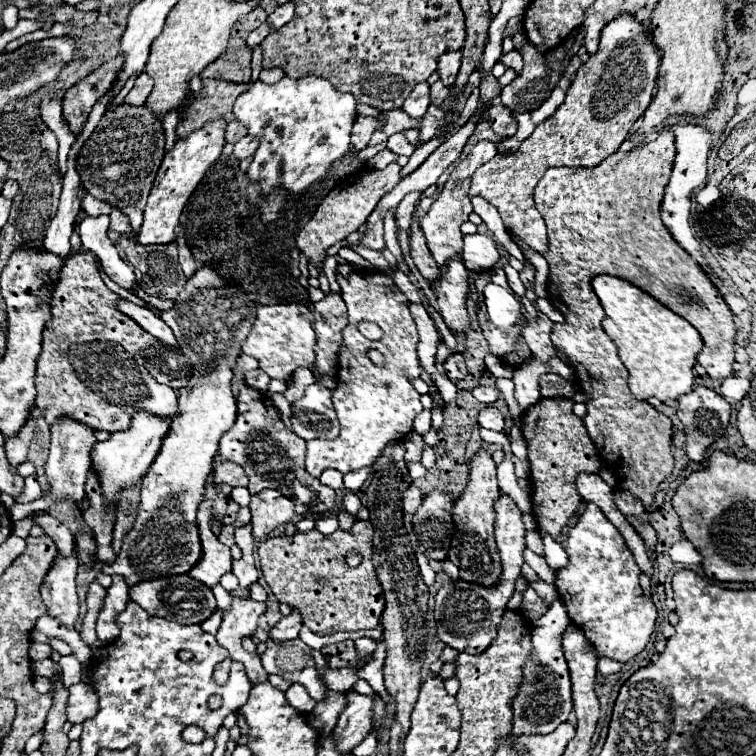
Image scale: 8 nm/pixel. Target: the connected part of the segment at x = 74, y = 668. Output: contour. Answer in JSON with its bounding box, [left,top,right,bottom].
[58,656,82,688]

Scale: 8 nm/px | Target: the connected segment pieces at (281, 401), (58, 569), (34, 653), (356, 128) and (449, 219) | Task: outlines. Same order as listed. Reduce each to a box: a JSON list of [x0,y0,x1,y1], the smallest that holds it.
[[268,393,293,433],[40,556,78,628],[29,642,52,661],[351,116,378,150],[420,140,498,266]]

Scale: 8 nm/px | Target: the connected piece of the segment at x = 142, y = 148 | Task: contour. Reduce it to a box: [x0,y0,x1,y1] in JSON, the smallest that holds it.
[76,104,166,210]

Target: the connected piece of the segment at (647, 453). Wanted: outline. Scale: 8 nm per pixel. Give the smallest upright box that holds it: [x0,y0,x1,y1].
[534,130,736,506]

